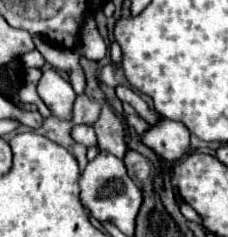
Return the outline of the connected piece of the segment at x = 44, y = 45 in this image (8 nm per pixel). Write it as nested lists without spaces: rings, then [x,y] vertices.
[[[33,36],[33,42],[35,42],[35,50],[39,50],[43,54],[43,58],[51,66],[71,74],[71,84],[73,84],[75,92],[81,94],[85,90],[85,76],[83,76],[83,70],[79,66],[79,52],[77,52],[77,48],[69,48],[69,50],[57,48],[49,40],[45,40],[43,36]]]

